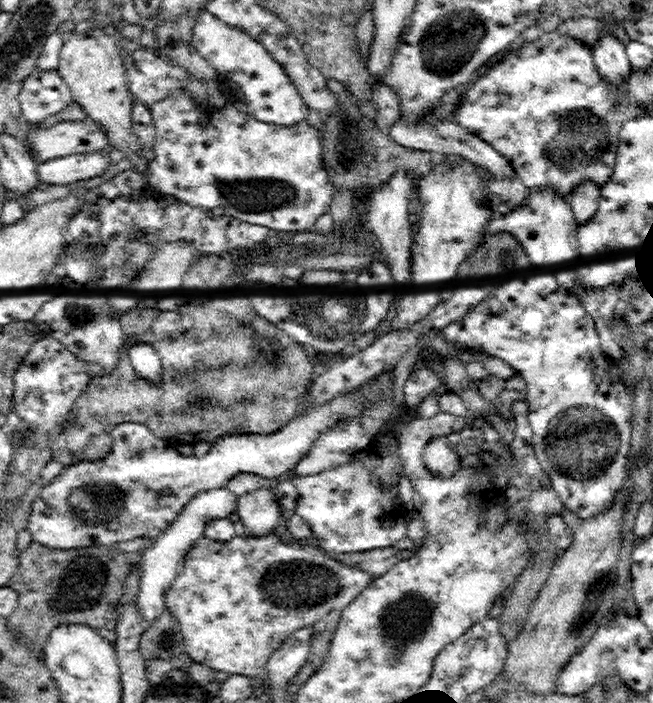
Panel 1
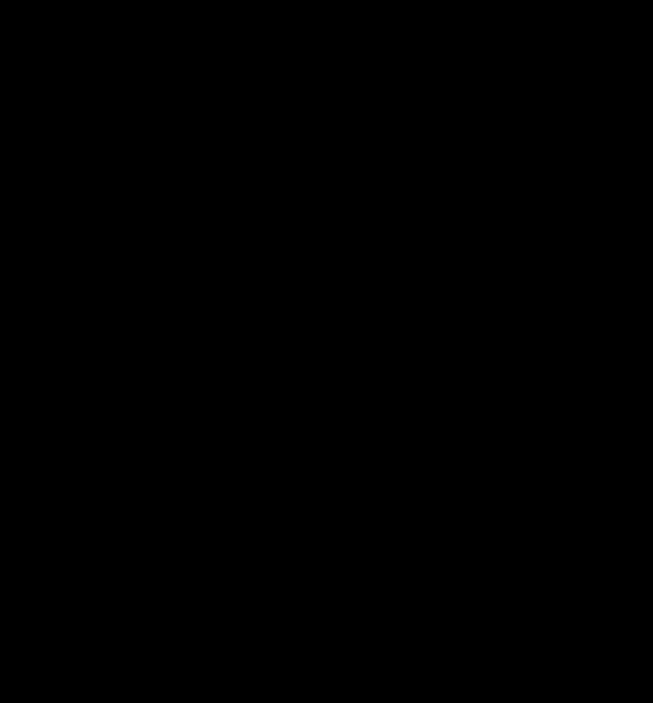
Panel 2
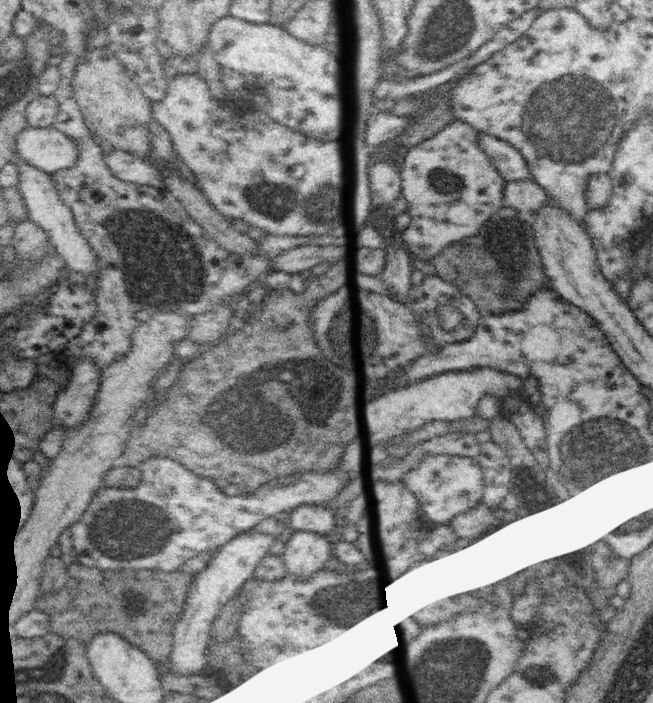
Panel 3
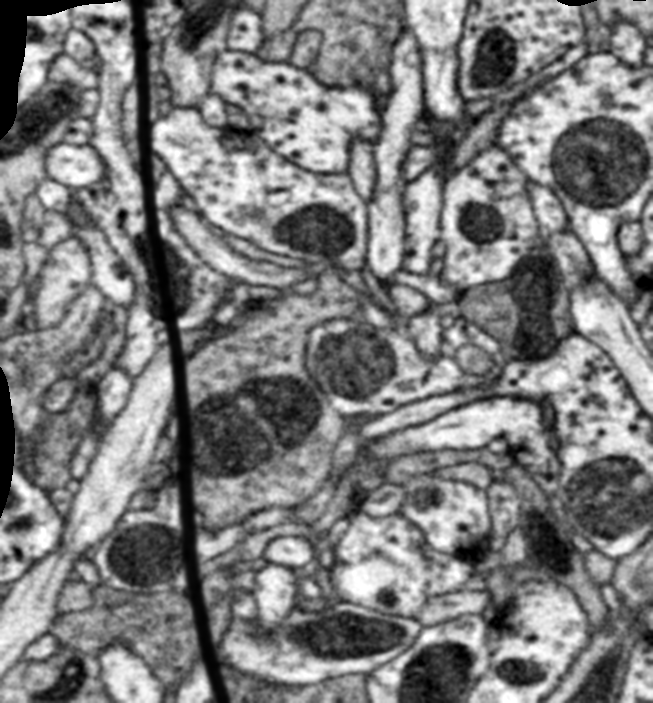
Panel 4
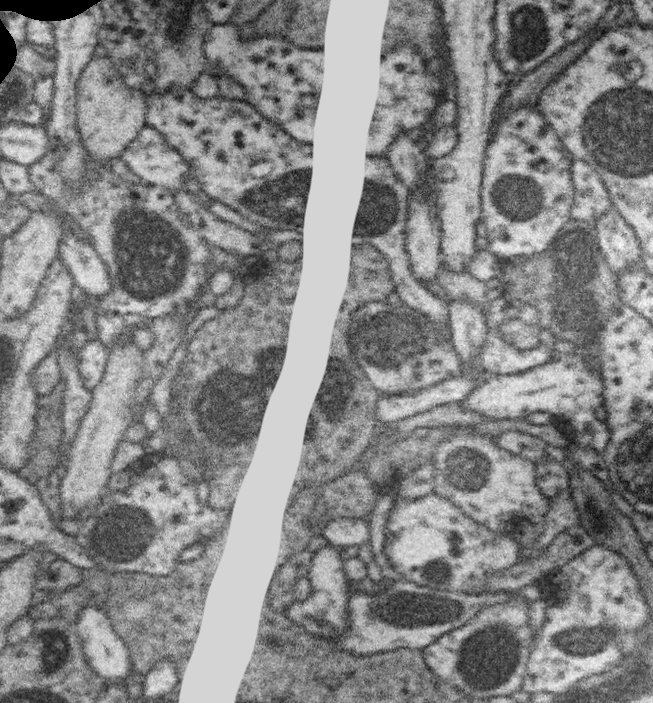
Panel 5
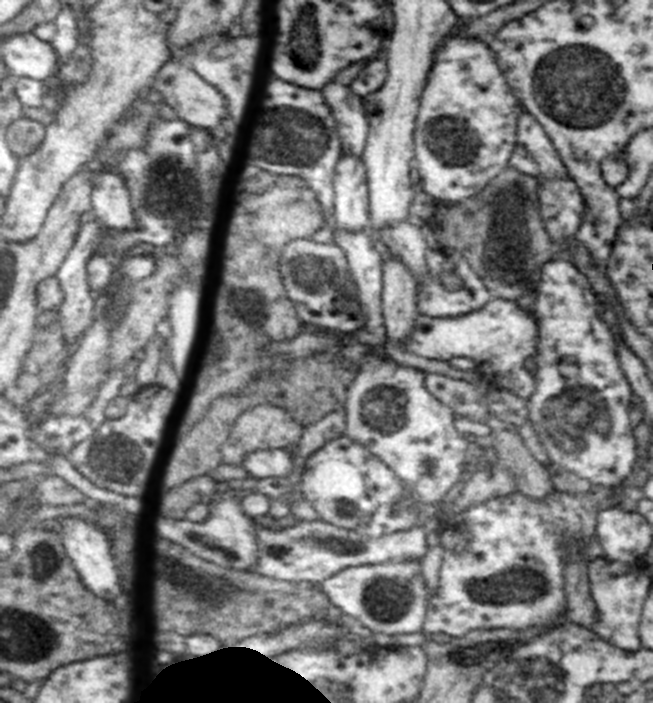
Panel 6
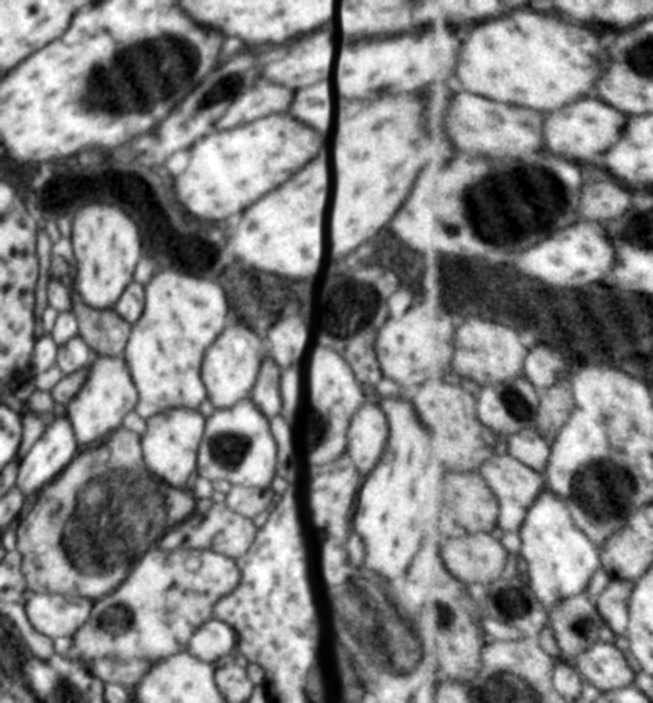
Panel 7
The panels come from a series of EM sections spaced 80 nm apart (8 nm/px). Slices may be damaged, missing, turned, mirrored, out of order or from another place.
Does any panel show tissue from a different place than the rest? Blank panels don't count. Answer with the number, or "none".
7

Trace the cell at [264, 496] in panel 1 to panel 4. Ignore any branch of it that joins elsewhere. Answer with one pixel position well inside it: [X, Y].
[274, 592]

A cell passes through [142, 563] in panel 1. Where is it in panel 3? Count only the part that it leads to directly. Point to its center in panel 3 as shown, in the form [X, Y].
[234, 564]

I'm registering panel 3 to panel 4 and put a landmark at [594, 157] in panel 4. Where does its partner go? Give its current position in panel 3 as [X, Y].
[564, 113]

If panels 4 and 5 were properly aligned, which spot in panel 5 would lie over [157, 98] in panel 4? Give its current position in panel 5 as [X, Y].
[150, 69]

